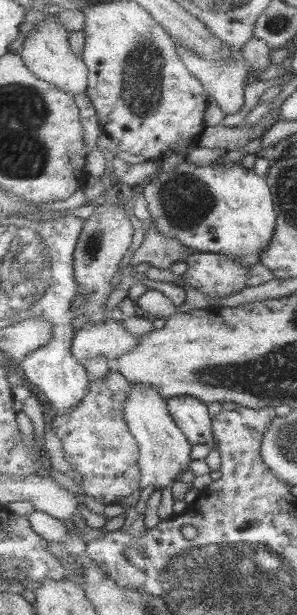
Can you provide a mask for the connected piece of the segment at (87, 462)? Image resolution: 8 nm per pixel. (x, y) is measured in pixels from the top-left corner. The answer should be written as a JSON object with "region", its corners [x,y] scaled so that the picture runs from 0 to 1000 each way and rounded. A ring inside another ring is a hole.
{"region":[[[401,603],[364,607],[347,616],[310,616],[306,633],[279,652],[236,670],[202,672],[175,683],[175,698],[202,712],[215,746],[273,771],[273,793],[296,808],[357,821],[448,815],[475,790],[478,766],[468,753],[471,727],[428,688],[418,659],[438,641],[441,623]]]}

